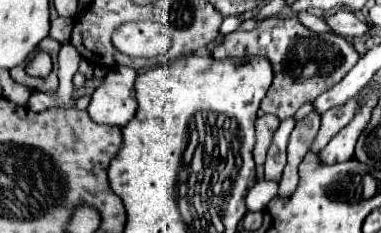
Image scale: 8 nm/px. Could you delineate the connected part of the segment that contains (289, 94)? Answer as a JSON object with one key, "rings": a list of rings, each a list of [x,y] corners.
{"rings":[[[268,17],[258,21],[252,31],[234,31],[228,33],[214,49],[212,57],[242,57],[242,55],[258,55],[266,57],[274,67],[274,81],[260,109],[264,113],[272,113],[278,119],[292,117],[306,101],[314,101],[318,95],[334,87],[334,83],[342,81],[342,77],[356,65],[360,59],[358,51],[340,35],[334,33],[314,33],[306,29],[296,17]]]}

